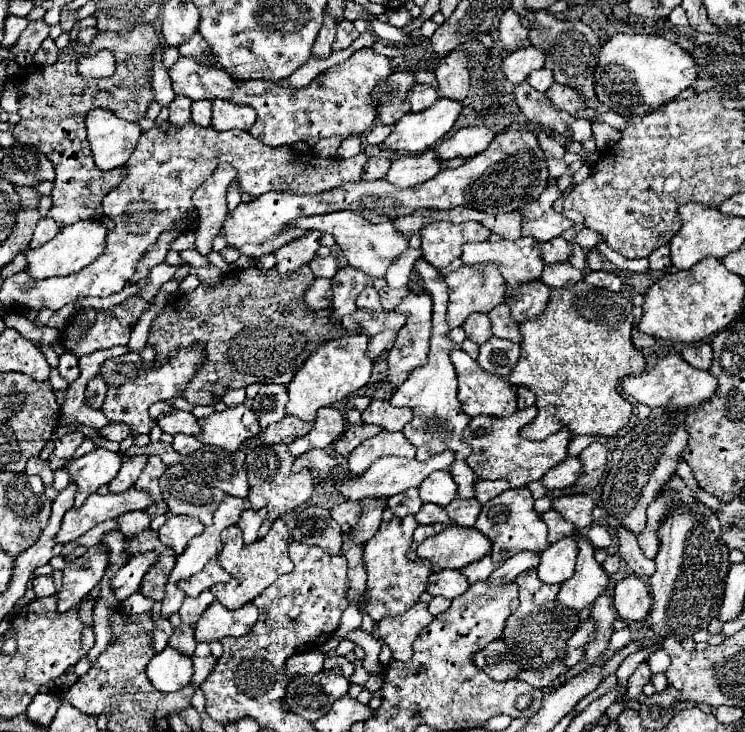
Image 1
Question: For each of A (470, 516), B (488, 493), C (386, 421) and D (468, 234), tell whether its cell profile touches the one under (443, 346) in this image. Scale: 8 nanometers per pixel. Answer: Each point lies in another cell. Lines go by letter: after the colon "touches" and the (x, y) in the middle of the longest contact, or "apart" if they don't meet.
A: touches (465, 498)
B: touches (474, 487)
C: touches (404, 406)
D: touches (430, 263)

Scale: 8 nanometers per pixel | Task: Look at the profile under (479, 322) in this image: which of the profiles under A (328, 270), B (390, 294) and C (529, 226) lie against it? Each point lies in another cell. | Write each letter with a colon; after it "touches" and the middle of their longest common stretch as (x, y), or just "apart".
A: apart
B: apart
C: apart

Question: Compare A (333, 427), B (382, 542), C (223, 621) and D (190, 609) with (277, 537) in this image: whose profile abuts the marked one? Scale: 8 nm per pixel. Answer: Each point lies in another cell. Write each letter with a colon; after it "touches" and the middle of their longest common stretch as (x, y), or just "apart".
A: apart
B: apart
C: touches (231, 609)
D: touches (212, 594)

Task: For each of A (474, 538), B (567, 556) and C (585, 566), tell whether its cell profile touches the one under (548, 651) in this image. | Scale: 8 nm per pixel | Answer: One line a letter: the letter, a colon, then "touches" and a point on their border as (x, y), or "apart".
A: apart
B: touches (543, 581)
C: touches (563, 606)

